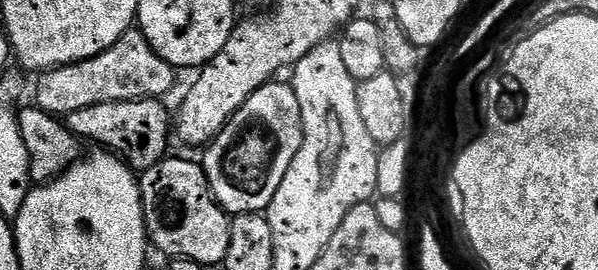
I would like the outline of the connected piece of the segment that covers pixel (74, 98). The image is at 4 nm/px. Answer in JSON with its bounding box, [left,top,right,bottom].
[35,29,177,117]

